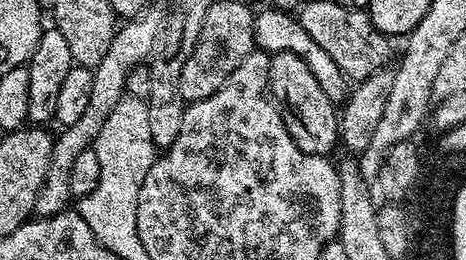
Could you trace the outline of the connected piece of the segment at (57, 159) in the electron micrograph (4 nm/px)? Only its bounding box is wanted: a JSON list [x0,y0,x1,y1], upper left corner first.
[34,16,158,218]

